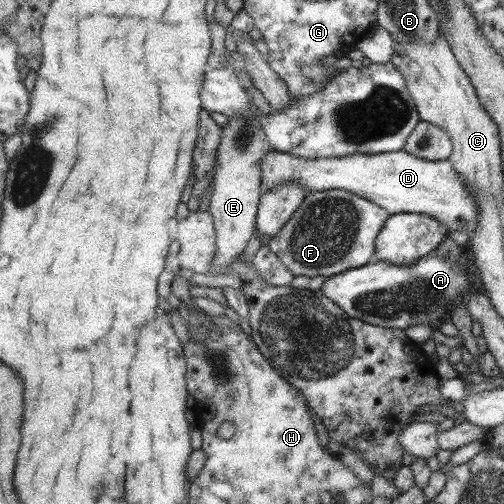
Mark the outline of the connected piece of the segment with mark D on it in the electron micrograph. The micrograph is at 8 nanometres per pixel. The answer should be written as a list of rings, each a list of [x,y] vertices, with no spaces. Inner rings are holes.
[[[404,149],[381,154],[351,154],[344,157],[303,159],[269,150],[261,157],[261,193],[277,184],[297,182],[305,192],[345,190],[360,195],[369,202],[387,210],[389,215],[399,213],[425,214],[436,219],[451,233],[466,230],[469,234],[477,228],[477,202],[469,195],[469,186],[452,168],[449,160],[433,161],[410,155]]]

